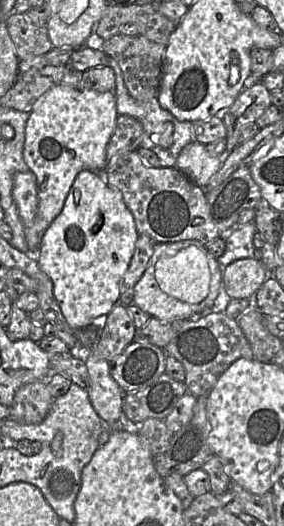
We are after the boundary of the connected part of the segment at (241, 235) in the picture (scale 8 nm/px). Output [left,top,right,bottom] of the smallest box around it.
[217,222,257,267]

